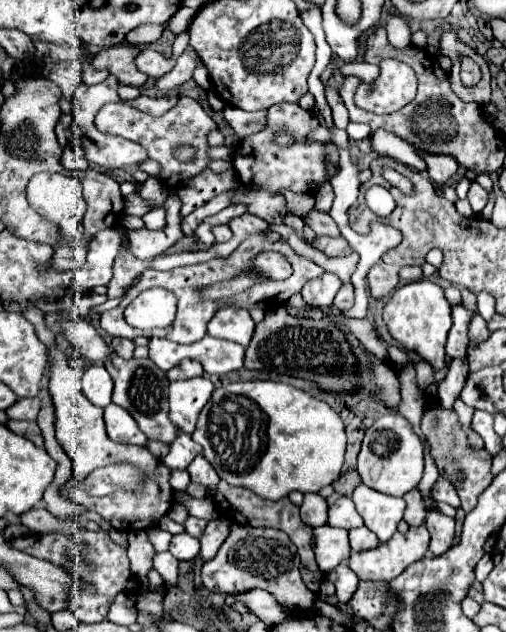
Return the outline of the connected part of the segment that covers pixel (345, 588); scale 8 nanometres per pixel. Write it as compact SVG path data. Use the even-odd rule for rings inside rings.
M339 564L325 578L335 584L335 588L337 588L337 600L343 606L347 604L347 598L351 598L351 592L355 592L357 590L357 584L359 584L357 574L349 566L345 566L345 564Z

